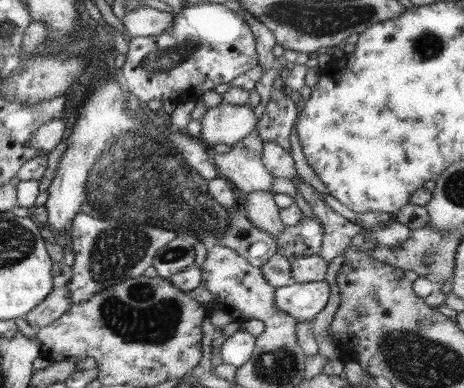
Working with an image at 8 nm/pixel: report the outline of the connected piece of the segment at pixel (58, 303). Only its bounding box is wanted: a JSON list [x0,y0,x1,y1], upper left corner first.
[23,287,71,328]

